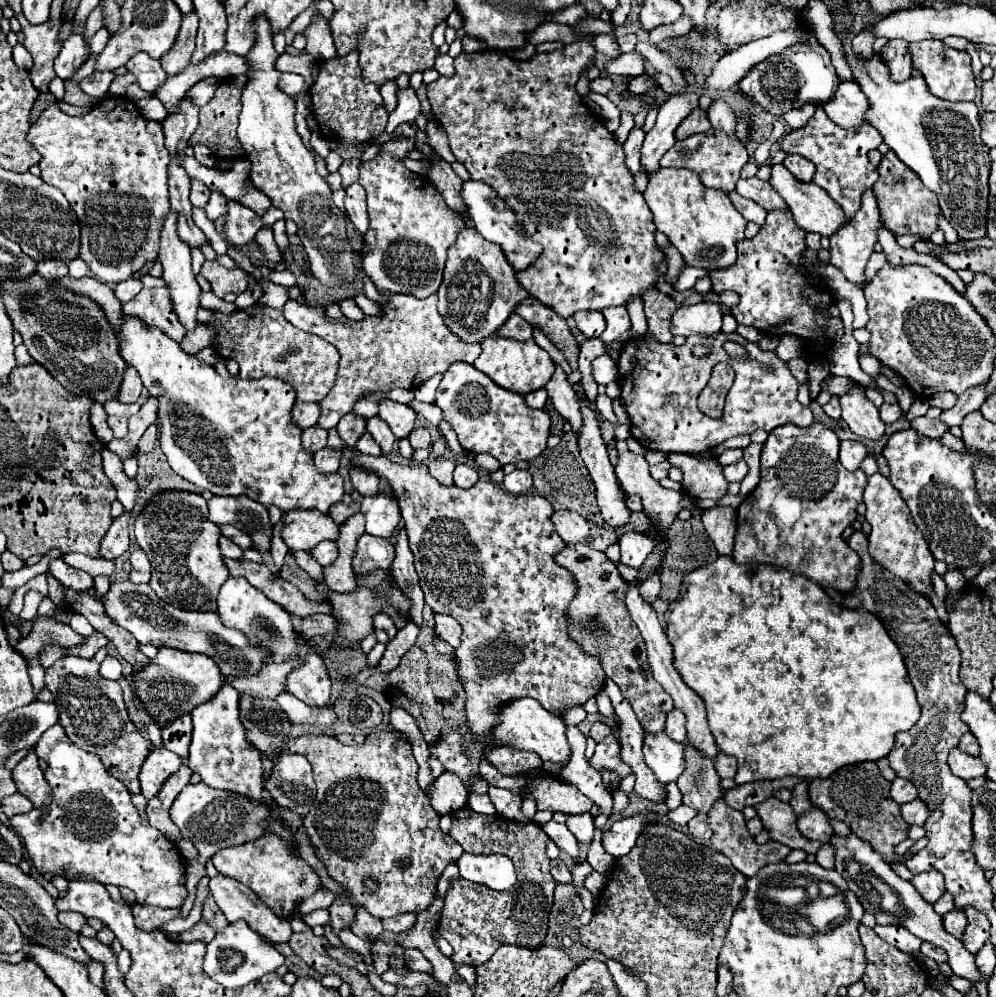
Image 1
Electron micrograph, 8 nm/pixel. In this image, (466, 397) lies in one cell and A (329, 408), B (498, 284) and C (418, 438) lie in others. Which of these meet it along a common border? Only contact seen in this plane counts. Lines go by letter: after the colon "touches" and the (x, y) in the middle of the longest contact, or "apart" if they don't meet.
A: touches (456, 362)
B: apart
C: apart

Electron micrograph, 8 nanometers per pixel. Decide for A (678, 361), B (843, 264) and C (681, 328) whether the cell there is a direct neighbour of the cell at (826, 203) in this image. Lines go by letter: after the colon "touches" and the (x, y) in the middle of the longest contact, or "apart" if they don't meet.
A: apart
B: touches (839, 229)
C: apart

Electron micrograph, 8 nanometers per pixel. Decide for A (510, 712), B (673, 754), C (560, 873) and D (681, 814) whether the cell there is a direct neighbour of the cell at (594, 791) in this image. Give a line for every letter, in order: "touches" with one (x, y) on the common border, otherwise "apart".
A: touches (570, 747)
B: apart
C: apart
D: apart

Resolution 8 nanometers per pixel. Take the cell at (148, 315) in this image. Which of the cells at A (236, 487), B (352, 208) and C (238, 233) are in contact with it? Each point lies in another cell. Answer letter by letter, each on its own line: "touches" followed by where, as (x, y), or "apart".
A: touches (152, 328)
B: apart
C: apart

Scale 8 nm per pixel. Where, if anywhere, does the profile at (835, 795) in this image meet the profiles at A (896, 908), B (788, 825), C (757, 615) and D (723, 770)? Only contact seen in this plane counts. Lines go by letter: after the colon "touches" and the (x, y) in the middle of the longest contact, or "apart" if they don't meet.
A: touches (871, 847)
B: apart
C: touches (841, 767)
D: apart

